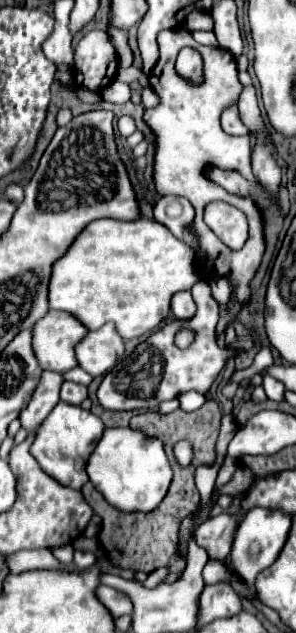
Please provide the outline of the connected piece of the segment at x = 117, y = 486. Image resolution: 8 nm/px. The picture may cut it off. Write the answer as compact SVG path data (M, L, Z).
M106 428L88 460L86 472L104 500L120 512L154 510L166 496L172 480L168 458L162 454L162 442L132 428Z

